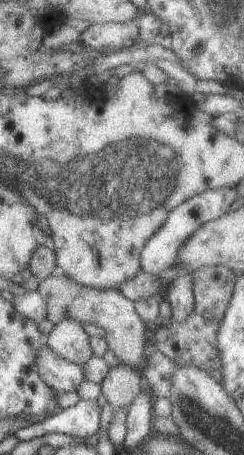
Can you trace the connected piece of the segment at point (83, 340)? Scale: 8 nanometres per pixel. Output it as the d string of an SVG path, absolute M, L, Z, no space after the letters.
M60 321L52 327L46 337L47 347L59 357L78 366L83 365L92 356L89 337L78 321Z

